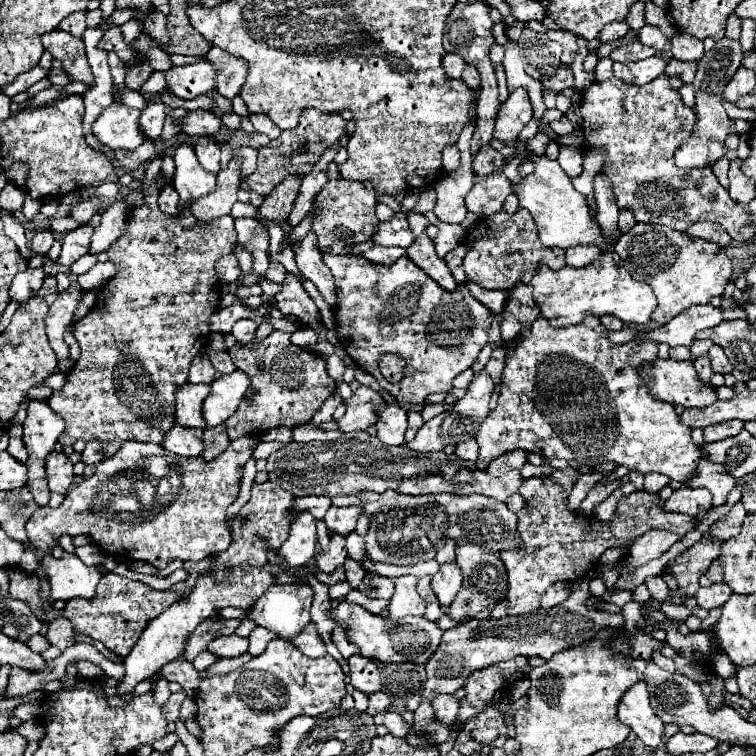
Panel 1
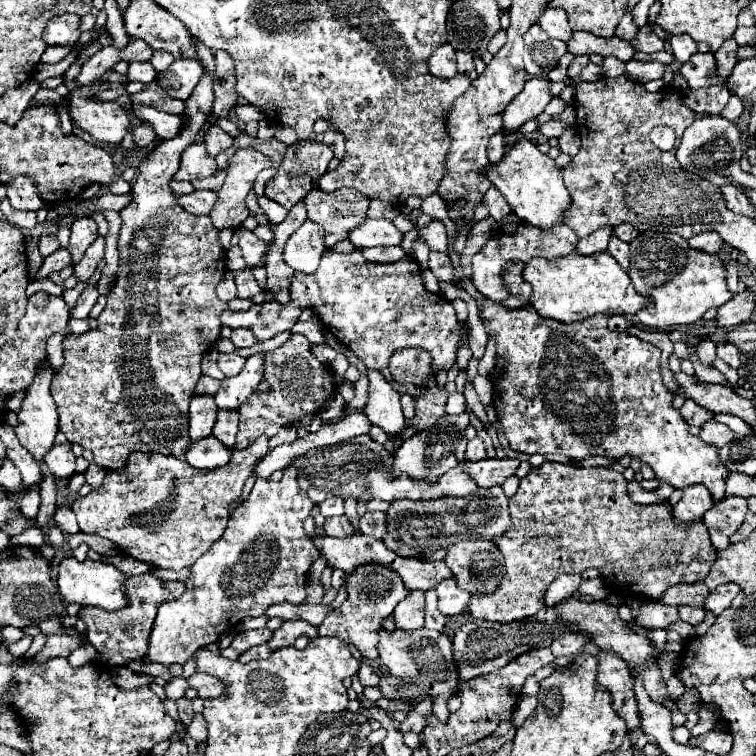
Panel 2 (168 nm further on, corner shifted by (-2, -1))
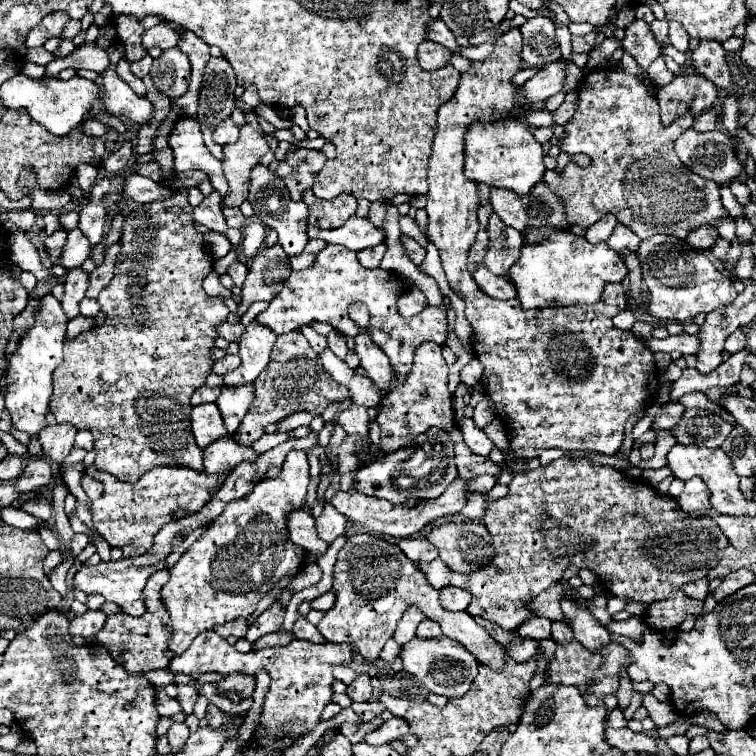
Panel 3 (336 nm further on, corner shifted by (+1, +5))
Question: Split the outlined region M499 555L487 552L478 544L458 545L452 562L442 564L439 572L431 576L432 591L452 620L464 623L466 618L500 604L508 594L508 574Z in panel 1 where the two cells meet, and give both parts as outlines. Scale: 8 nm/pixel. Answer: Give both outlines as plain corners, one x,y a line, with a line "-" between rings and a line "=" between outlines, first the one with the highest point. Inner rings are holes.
478,544
458,545
453,562
456,562
457,567
460,567
463,582
452,604
446,607
446,613
452,620
464,623
466,618
482,612
484,608
490,609
505,600
508,594
508,574
500,559
499,555
487,552
487,549
=
456,562
442,564
439,572
431,576
432,591
436,594
440,605
446,608
452,604
456,593
460,591
463,577

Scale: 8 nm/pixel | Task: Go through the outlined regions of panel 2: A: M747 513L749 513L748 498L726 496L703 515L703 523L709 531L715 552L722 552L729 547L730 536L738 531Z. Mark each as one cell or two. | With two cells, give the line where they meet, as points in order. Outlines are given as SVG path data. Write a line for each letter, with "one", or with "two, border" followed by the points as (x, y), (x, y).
A: one

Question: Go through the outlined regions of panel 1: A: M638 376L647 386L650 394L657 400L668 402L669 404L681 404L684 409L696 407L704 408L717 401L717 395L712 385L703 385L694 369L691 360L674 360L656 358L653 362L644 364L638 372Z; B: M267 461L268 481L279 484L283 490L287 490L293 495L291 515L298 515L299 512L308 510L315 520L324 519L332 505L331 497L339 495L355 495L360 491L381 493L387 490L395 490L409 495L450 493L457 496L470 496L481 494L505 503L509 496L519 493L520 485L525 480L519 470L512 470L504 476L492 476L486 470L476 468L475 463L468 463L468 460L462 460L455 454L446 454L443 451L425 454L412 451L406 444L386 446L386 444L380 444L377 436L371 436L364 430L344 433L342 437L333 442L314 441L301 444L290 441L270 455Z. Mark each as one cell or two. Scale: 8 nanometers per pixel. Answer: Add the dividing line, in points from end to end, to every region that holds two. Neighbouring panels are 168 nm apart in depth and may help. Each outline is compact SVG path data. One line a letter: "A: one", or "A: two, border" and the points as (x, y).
A: one
B: two, border (293, 497), (311, 494), (327, 495), (330, 497)

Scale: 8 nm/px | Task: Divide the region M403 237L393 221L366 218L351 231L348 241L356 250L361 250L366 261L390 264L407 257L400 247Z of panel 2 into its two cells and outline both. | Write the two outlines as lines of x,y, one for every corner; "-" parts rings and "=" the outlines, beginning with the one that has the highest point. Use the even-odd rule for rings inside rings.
366,218
351,231
348,241
356,250
361,250
370,247
400,246
403,237
404,234
397,229
393,221
=
400,246
393,247
370,247
361,249
362,256
370,263
390,264
396,263
399,259
407,257

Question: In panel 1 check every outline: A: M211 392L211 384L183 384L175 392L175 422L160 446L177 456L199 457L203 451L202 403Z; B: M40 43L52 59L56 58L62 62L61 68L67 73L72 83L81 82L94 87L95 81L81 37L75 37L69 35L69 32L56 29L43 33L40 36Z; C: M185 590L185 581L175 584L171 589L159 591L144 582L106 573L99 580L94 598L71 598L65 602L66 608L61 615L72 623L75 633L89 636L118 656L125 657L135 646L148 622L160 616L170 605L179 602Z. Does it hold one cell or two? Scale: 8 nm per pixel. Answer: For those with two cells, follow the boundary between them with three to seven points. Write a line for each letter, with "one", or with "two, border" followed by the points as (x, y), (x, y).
A: two, border (175, 421), (186, 427), (204, 429)
B: one
C: one

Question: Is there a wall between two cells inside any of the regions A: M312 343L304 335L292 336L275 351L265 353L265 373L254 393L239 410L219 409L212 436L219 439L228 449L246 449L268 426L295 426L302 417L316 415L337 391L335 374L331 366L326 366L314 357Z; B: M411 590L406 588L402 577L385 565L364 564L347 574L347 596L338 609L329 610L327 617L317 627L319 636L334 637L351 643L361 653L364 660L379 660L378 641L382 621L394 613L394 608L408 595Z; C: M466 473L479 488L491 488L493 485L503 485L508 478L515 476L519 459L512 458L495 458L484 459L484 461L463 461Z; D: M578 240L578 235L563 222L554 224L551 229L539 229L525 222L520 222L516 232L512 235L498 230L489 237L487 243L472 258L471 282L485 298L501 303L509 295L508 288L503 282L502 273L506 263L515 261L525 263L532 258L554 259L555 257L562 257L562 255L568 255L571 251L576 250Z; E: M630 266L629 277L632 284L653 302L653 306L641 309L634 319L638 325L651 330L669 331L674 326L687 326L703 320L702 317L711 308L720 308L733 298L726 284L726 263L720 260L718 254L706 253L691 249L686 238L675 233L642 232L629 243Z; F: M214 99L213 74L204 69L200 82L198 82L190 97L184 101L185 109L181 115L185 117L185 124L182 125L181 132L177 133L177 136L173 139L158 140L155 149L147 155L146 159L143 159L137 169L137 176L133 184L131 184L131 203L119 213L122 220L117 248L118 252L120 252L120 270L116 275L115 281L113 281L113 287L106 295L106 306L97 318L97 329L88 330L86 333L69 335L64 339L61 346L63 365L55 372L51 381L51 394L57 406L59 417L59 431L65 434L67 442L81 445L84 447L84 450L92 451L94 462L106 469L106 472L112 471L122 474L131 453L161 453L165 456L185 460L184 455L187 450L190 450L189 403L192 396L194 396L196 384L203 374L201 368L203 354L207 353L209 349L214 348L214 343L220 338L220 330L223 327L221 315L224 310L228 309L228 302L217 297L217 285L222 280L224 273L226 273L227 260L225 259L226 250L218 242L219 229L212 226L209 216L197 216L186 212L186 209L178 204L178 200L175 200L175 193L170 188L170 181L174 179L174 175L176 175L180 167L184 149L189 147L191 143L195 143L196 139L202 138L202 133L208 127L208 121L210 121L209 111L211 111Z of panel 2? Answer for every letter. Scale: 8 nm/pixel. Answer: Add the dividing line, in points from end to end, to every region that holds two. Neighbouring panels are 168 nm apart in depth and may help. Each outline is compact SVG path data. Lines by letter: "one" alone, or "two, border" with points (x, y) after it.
A: two, border (239, 410), (238, 428), (233, 442), (234, 447)
B: one
C: one
D: one
E: one
F: one

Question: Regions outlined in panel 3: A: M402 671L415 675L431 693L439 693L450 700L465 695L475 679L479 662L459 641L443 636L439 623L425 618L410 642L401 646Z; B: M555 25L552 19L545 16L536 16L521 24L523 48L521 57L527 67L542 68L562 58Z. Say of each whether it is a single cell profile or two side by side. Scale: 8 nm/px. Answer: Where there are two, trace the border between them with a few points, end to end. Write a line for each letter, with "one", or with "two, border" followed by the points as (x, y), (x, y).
A: two, border (416, 635), (424, 637), (444, 636)
B: one

